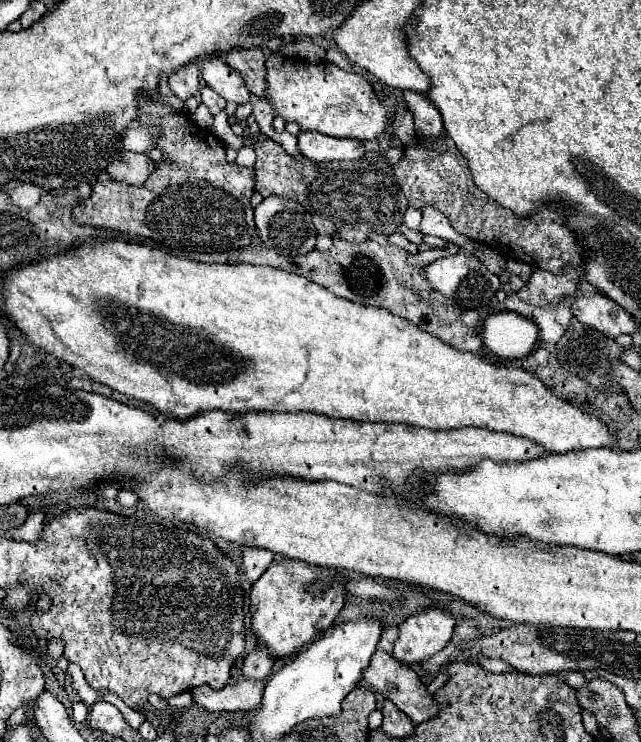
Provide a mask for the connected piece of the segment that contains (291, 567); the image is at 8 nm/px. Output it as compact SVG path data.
M276 559L270 563L266 573L252 585L252 633L256 643L270 651L272 659L286 659L302 645L314 641L320 631L332 627L338 611L344 607L346 591L342 585L330 585L330 589L326 587L316 595L306 591L306 583L316 581L320 575L320 567L304 565L302 561L292 559Z

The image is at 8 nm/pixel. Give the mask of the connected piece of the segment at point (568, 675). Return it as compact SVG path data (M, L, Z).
M568 671L563 672L561 675L563 680L575 690L580 689L586 683L586 679L581 671Z

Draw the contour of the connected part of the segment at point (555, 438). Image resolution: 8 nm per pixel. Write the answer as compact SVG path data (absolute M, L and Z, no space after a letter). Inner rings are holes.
M96 241L92 245L80 247L78 253L62 253L54 255L50 259L42 259L40 263L32 263L20 269L14 269L4 279L4 305L6 311L14 317L16 327L26 335L26 339L52 353L58 359L64 359L68 365L84 371L88 377L92 377L98 383L108 385L114 391L124 393L126 397L146 401L158 413L162 413L166 419L188 419L196 417L206 411L220 409L230 415L244 415L248 411L310 411L318 415L326 415L332 419L350 419L358 423L366 421L382 421L382 423L404 423L414 427L426 427L434 431L444 429L460 429L460 427L484 427L490 431L504 431L516 437L524 437L528 441L534 441L542 445L548 453L566 453L570 449L588 449L588 447L608 447L618 451L618 439L614 433L610 433L608 425L600 421L598 417L584 413L580 407L576 407L570 401L560 399L552 393L550 387L546 387L538 377L534 377L530 371L520 367L504 367L494 365L490 361L484 361L480 355L458 351L452 345L440 341L438 337L422 331L418 325L412 325L406 319L400 319L386 309L378 307L364 307L358 303L352 303L348 299L336 297L332 291L308 281L306 277L286 273L282 269L274 267L256 267L256 265L206 265L190 259L172 257L160 249L152 249L146 245L134 245L126 241Z

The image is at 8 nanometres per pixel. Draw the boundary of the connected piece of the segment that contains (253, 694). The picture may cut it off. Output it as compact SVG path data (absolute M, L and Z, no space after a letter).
M242 681L226 685L218 691L214 691L208 685L200 685L198 689L192 689L196 703L204 707L206 711L252 711L262 701L264 683L258 681Z

